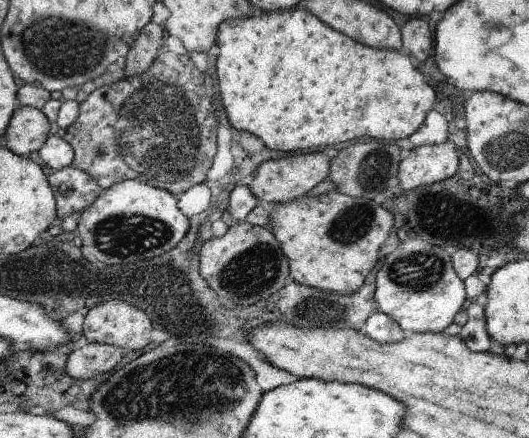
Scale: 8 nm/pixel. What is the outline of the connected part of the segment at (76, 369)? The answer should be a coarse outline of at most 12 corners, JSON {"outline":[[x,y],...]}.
{"outline":[[78,344],[64,372],[88,380],[108,372],[124,350],[102,344]]}

